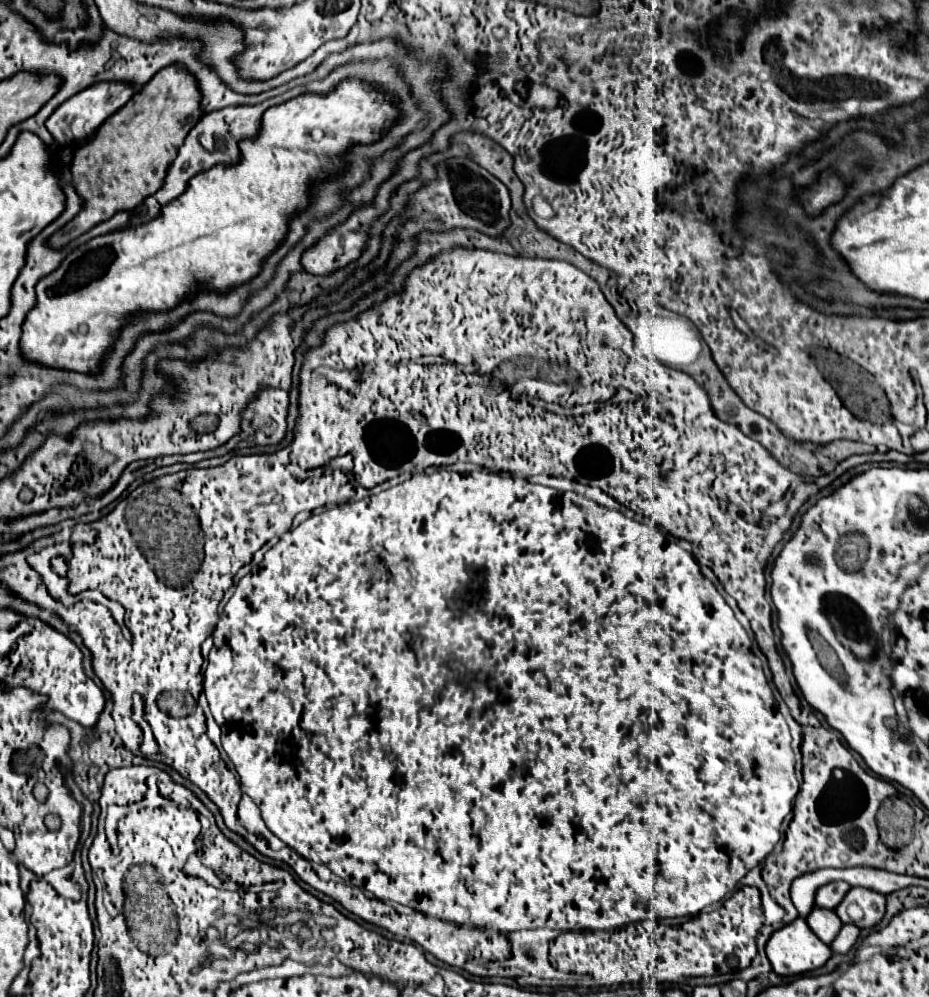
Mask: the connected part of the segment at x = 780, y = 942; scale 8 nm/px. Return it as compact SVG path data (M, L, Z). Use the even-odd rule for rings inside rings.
M797 918L777 930L769 938L765 950L773 970L781 976L817 970L831 956L831 948L811 934L811 928L803 918Z

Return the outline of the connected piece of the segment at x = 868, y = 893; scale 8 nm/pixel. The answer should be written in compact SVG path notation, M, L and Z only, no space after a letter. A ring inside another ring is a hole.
M851 888L835 912L845 924L852 920L859 928L871 928L885 916L885 896L867 888Z

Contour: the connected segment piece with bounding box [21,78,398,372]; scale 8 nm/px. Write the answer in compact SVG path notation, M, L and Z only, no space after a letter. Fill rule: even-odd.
M348 78L343 80L331 94L327 96L315 96L315 94L305 94L305 96L299 96L299 98L293 98L285 104L279 104L279 106L271 106L265 114L263 114L263 120L261 120L261 130L259 134L253 138L253 140L243 140L241 142L241 162L239 166L213 166L211 170L207 172L201 172L197 176L193 176L189 180L189 186L187 190L175 198L173 202L169 202L161 216L153 222L147 222L147 224L141 224L141 226L129 226L121 232L113 232L113 234L107 234L107 236L97 236L93 240L89 240L87 244L79 246L75 252L71 252L63 262L61 266L55 270L55 274L43 278L37 286L37 304L35 308L27 314L27 320L23 324L23 336L21 336L21 350L23 350L23 356L27 360L33 360L33 362L41 362L45 366L53 366L53 368L65 368L65 370L75 370L75 372L97 372L99 364L101 364L101 356L111 348L113 344L113 338L115 338L115 332L119 330L119 326L123 324L125 316L129 312L135 312L135 310L169 310L173 308L175 304L179 304L187 294L191 294L195 290L195 284L197 282L207 282L211 288L215 290L227 290L231 286L237 286L241 282L247 282L249 278L253 278L257 272L259 272L259 266L261 266L261 260L265 256L269 256L285 238L285 232L287 232L287 218L299 210L299 208L305 208L307 206L307 194L309 194L309 184L311 180L315 178L323 178L327 176L329 172L335 172L339 166L341 166L341 158L339 154L349 146L349 144L355 144L355 142L373 142L379 138L379 134L397 118L397 107L395 106L397 99L392 95L384 92L383 90L375 90L371 84L367 82L361 82L355 78Z

